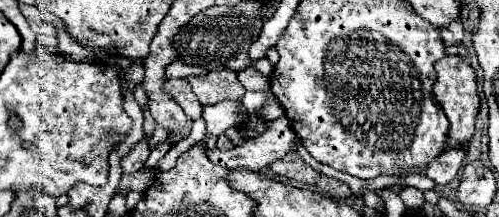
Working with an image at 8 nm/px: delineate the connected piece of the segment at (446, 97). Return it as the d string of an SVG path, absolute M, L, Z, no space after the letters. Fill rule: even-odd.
M445 55L445 59L437 61L435 71L437 71L437 83L433 87L433 93L435 93L435 99L439 101L441 109L445 111L445 115L449 119L449 131L447 131L445 149L465 147L473 139L475 115L479 111L479 95L477 95L475 71L459 55Z

